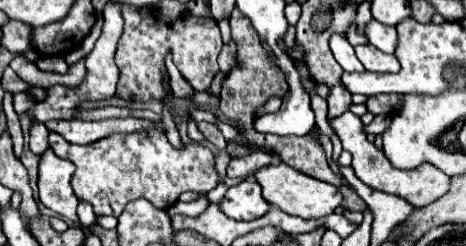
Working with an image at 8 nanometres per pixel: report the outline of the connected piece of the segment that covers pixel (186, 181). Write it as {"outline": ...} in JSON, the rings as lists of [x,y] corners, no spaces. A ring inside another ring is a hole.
{"outline":[[[137,132],[129,136],[109,136],[89,146],[69,144],[57,134],[49,134],[51,150],[71,160],[77,170],[71,178],[71,186],[79,200],[89,202],[97,216],[121,216],[127,202],[145,198],[159,208],[167,208],[187,192],[207,194],[219,184],[215,170],[215,156],[201,144],[189,144],[177,152],[163,132]]]}

